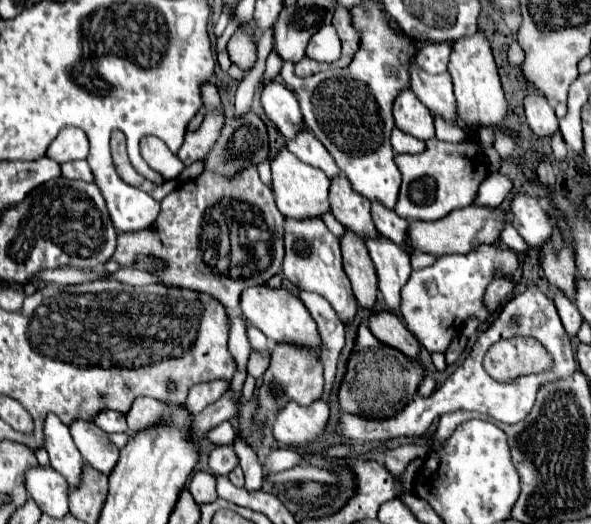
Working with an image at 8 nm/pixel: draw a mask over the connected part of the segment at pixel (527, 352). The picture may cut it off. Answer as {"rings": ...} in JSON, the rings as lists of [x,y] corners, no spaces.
{"rings":[[[512,337],[496,342],[484,356],[484,370],[498,382],[510,382],[524,374],[550,368],[552,358],[540,342],[531,337]]]}

